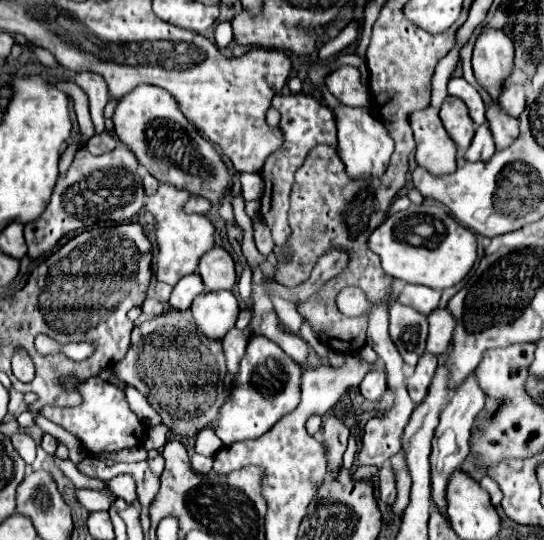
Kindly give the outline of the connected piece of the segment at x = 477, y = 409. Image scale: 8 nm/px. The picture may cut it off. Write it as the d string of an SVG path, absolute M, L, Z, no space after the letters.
M470 375L470 379L464 379L464 383L460 383L460 387L454 387L454 395L452 395L450 403L440 413L440 425L436 427L436 433L432 439L430 463L432 463L432 501L442 513L446 513L446 493L444 491L448 485L448 477L456 469L462 467L462 461L470 453L468 437L470 437L476 417L484 409L484 401L486 401L486 395L480 391L480 385L476 383L476 375Z

